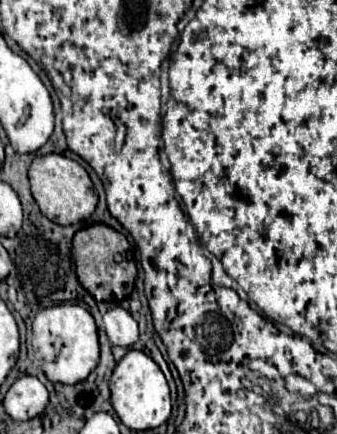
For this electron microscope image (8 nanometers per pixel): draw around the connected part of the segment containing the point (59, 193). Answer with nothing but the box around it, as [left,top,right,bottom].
[28,154,98,224]

